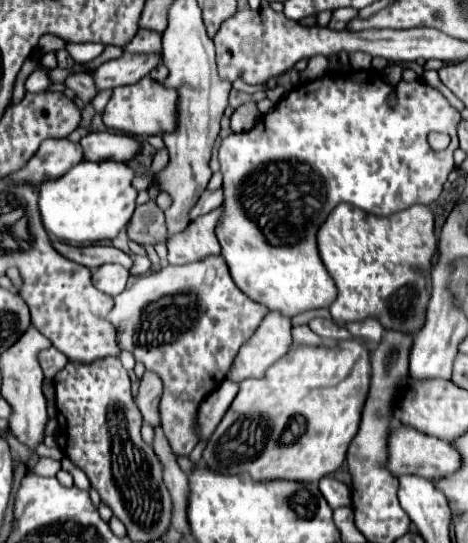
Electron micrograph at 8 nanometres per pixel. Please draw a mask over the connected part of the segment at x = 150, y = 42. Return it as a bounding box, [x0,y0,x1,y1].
[125,31,161,53]

